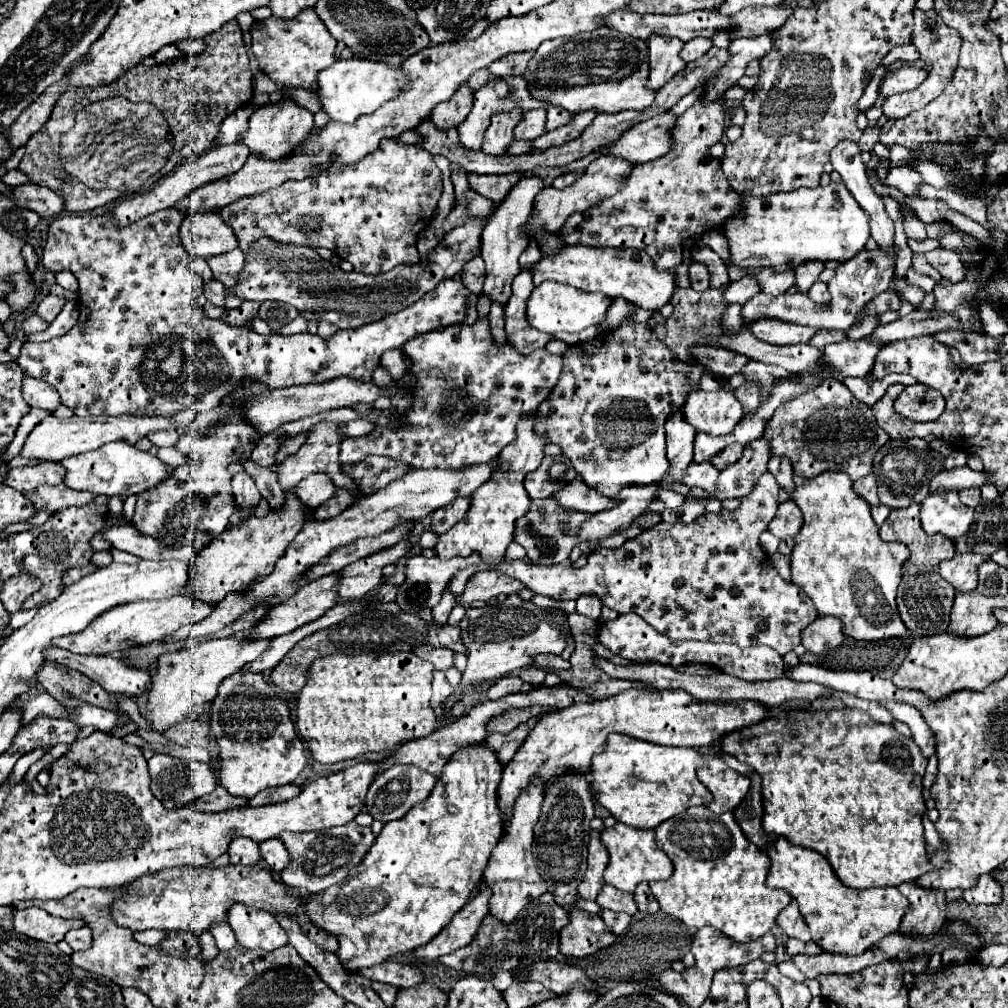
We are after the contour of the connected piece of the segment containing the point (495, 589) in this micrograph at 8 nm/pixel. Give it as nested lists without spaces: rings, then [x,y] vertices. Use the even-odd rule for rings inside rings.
[[[484,571],[484,573],[476,573],[464,593],[458,597],[458,603],[480,603],[486,601],[490,597],[496,595],[512,595],[512,593],[520,593],[524,589],[524,585],[520,581],[516,581],[514,577],[508,577],[504,573],[498,571]]]

